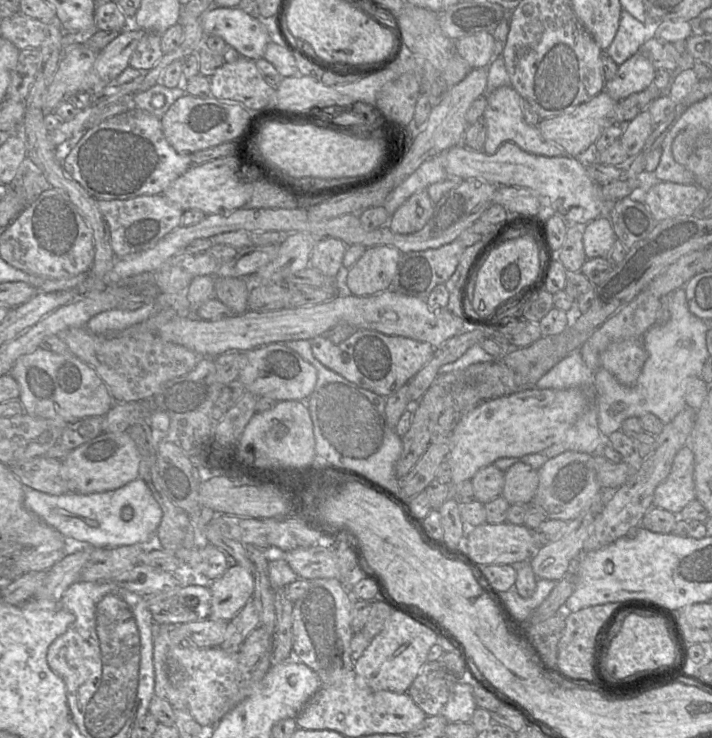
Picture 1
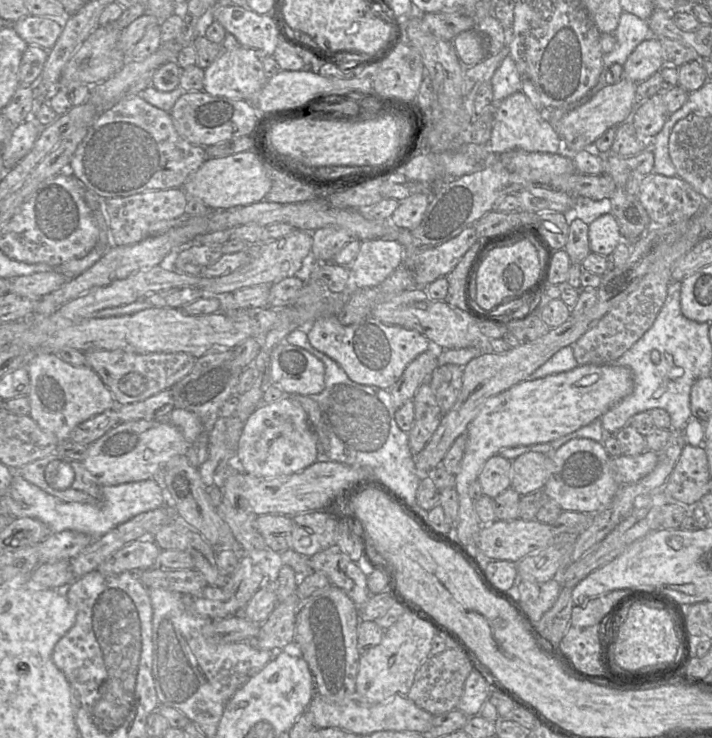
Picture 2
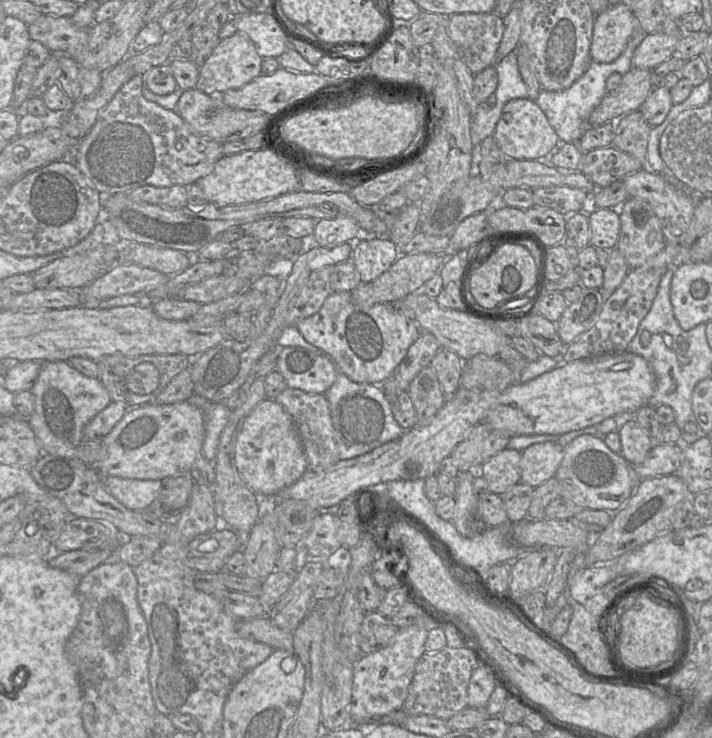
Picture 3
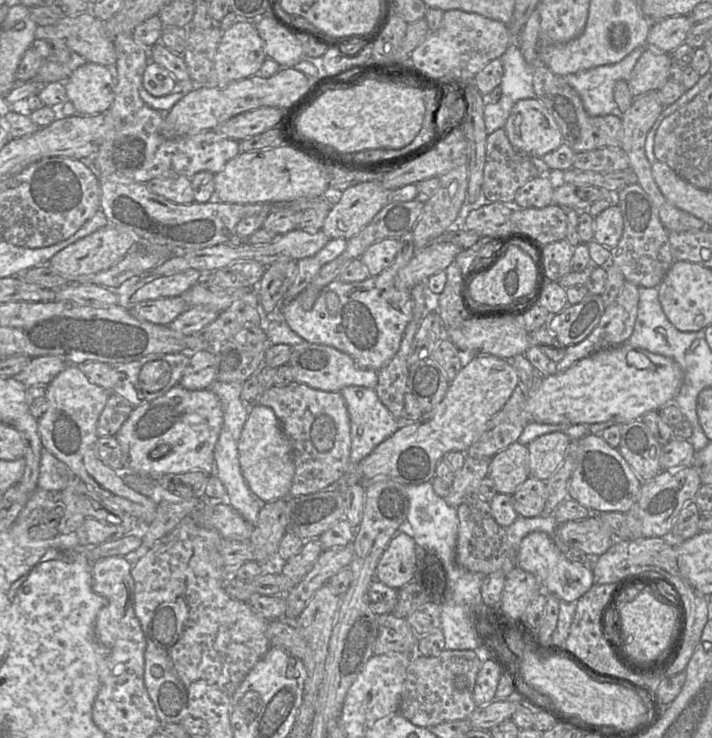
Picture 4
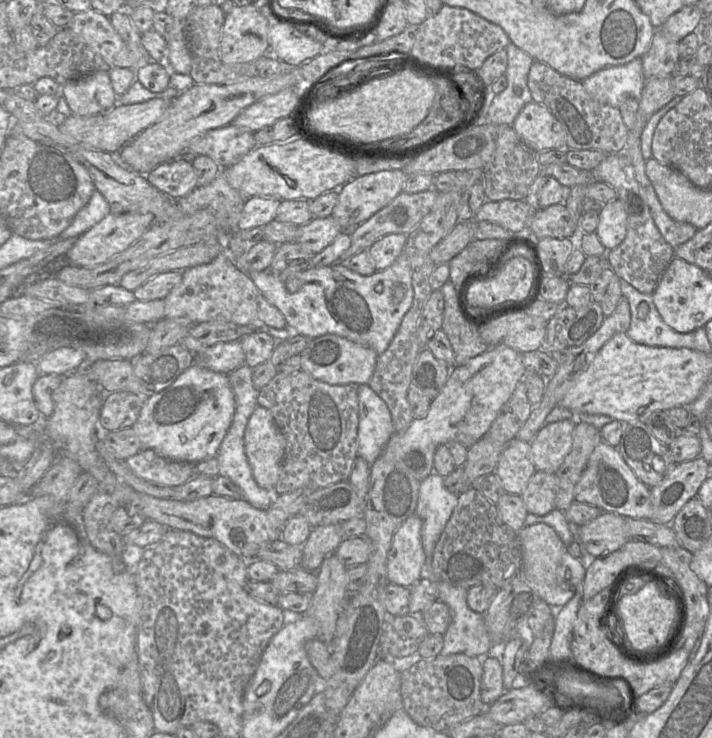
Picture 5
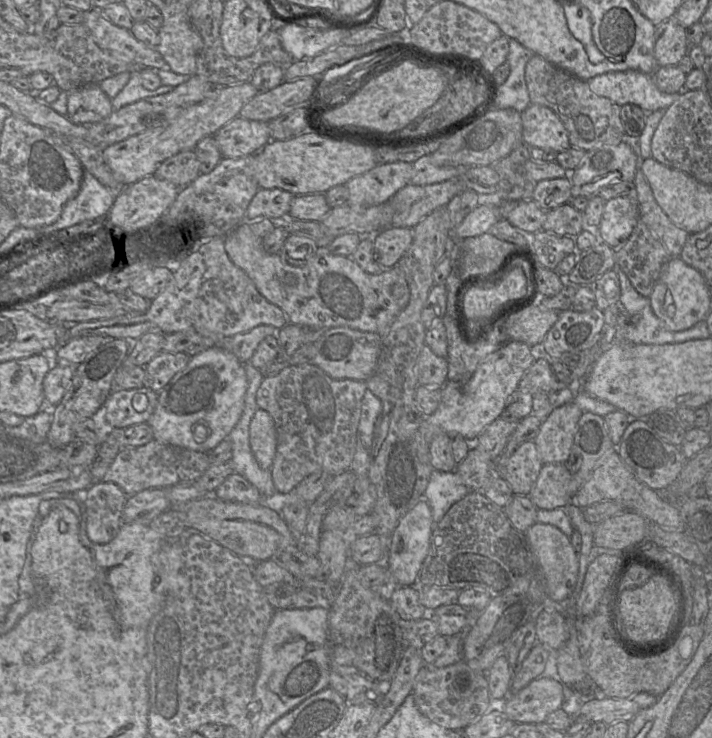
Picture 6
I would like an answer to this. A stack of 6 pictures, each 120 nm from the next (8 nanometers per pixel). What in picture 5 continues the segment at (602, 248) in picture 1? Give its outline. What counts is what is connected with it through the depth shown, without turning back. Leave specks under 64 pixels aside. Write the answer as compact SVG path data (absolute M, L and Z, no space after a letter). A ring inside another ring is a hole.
M615 198L604 204L599 212L595 233L607 251L616 248L626 237L627 214L623 203Z

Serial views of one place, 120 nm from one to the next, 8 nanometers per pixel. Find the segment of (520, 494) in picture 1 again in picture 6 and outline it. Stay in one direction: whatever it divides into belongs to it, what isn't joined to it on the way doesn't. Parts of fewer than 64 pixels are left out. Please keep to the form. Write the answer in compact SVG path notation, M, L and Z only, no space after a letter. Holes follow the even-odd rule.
M572 401L554 408L533 440L543 464L565 463L571 453L582 411Z

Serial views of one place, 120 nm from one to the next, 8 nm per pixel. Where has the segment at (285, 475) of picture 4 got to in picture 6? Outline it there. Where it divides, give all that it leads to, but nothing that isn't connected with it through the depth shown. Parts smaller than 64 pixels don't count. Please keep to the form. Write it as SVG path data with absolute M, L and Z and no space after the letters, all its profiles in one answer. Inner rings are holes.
M258 407L249 427L252 453L263 469L271 469L277 447L277 432L273 418Z

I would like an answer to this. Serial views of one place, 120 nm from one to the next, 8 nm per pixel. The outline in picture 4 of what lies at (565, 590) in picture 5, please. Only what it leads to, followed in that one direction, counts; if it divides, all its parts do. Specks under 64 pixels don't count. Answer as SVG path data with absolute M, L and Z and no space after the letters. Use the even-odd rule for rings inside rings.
M531 532L522 539L517 553L517 566L535 575L543 591L547 595L557 596L560 601L577 601L594 584L592 570L583 563L567 559L552 538L544 532Z

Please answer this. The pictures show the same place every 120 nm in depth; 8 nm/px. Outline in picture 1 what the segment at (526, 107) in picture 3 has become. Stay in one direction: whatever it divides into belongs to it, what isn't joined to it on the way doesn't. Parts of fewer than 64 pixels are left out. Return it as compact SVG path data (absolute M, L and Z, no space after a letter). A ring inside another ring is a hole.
M501 86L485 95L487 103L482 117L487 124L486 141L483 147L486 154L495 154L503 143L512 142L523 151L534 155L547 157L566 155L562 148L541 136L538 126L526 123L522 112L522 97L512 86Z

